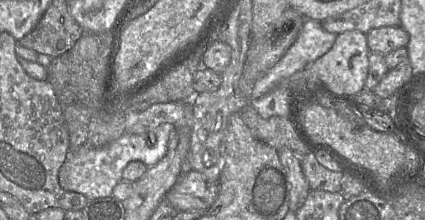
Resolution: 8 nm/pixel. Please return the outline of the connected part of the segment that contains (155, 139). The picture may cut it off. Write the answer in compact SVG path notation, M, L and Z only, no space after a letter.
M165 123L148 135L125 133L106 146L74 150L68 154L59 170L59 183L63 189L83 194L89 201L112 196L112 191L122 180L122 172L129 162L141 161L152 167L162 160L168 151L171 133L175 133L175 127Z

